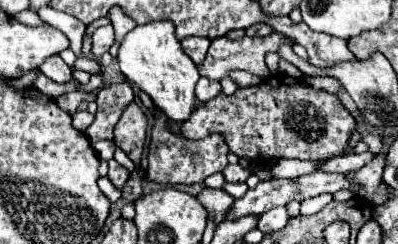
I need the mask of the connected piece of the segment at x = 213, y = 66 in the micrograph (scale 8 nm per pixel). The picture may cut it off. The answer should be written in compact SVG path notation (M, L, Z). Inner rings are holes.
M273 33L269 37L241 37L241 39L215 39L207 51L205 61L199 65L199 73L207 79L221 81L231 71L243 69L253 75L267 79L271 73L265 64L265 55L269 51L277 51L281 43L293 45L281 33Z

